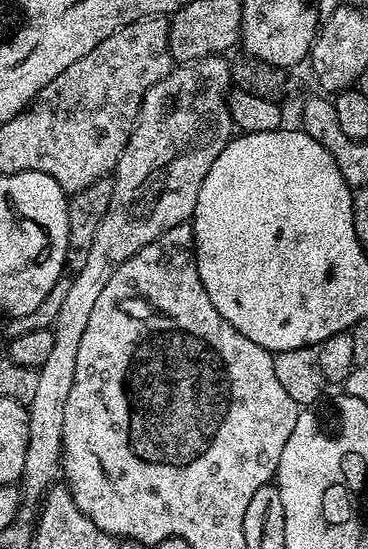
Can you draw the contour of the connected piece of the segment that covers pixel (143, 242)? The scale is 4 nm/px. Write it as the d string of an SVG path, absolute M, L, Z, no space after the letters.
M214 55L178 64L143 95L141 112L137 114L127 147L123 147L123 155L119 155L117 168L111 174L111 203L103 223L99 223L95 231L91 255L87 255L83 268L72 274L72 284L63 307L52 325L51 355L47 355L47 363L37 370L39 388L35 399L31 399L27 406L27 463L23 463L23 475L19 482L26 506L36 506L62 472L63 410L75 383L79 342L83 339L83 331L87 331L91 311L103 287L107 287L107 279L115 275L124 261L147 247L147 243L192 218L199 199L199 187L203 187L203 179L207 179L211 163L219 159L219 151L223 151L234 136L235 126L226 105L226 94L231 85L230 62L225 60L224 56Z

